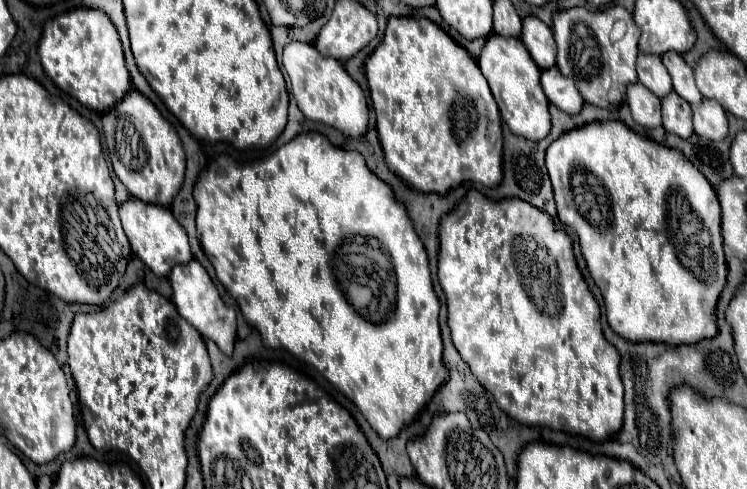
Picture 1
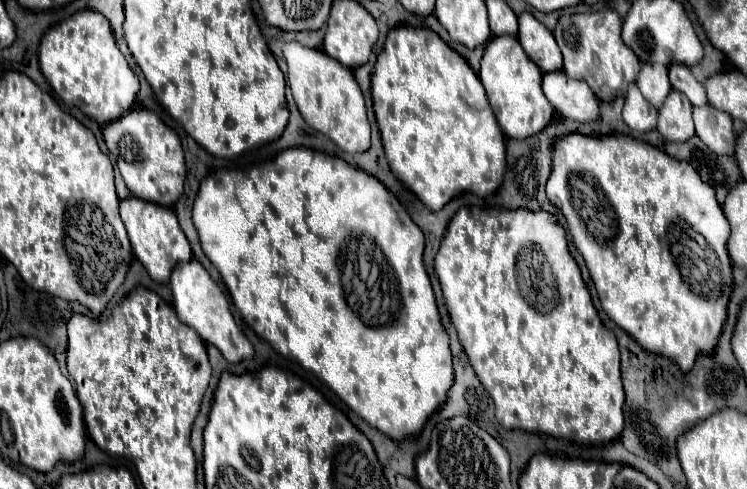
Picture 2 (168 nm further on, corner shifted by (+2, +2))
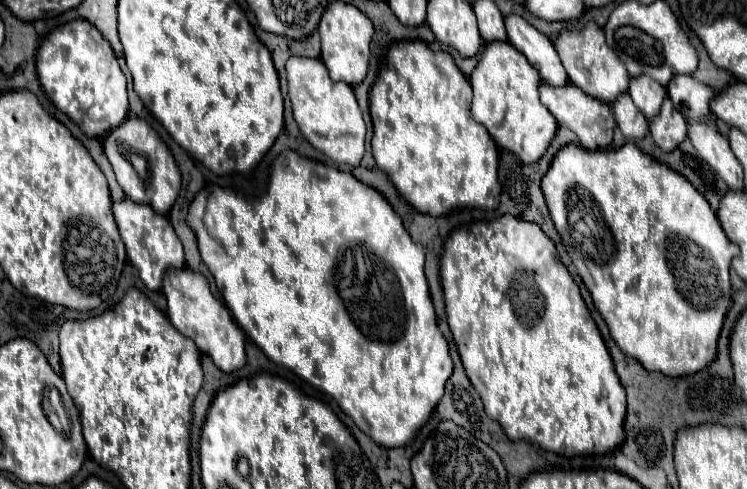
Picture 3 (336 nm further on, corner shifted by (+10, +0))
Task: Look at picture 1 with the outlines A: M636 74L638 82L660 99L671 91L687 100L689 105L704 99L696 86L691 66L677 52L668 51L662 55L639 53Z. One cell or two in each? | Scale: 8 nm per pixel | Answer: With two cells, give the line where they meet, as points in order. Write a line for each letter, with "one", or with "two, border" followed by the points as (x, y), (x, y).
A: two, border (662, 55), (662, 64), (670, 76), (673, 90)

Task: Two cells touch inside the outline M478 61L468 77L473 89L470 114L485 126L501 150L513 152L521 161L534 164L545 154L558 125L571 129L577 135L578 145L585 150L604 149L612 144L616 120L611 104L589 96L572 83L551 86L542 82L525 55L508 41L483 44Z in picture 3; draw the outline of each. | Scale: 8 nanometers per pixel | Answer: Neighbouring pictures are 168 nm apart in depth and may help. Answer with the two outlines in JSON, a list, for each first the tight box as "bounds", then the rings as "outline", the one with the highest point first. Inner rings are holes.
[{"bounds":[468,41,558,164],"outline":[[[508,41],[483,44],[478,61],[473,73],[468,77],[473,89],[470,114],[478,124],[485,126],[489,135],[492,136],[501,150],[513,152],[521,161],[534,164],[539,158],[543,157],[558,130],[557,120],[540,100],[538,88],[542,84],[541,76],[529,63],[525,55]]]},{"bounds":[538,82,616,151],"outline":[[[542,82],[538,93],[541,102],[553,114],[558,125],[571,129],[577,135],[578,145],[589,151],[610,147],[614,137],[613,130],[616,127],[611,104],[589,96],[584,90],[572,83],[565,84],[565,86],[551,86]]]}]

